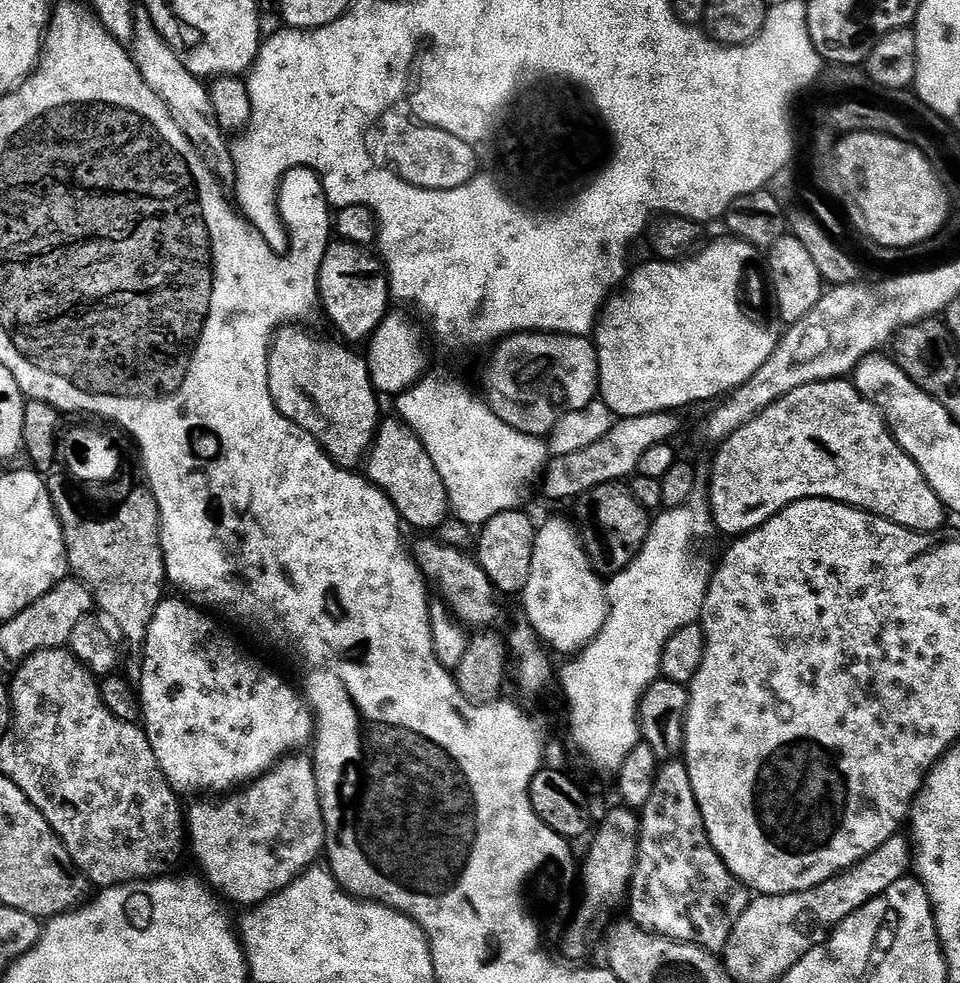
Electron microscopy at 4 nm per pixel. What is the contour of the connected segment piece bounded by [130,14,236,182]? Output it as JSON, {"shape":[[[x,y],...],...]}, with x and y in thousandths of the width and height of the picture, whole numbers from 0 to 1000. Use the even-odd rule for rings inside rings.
{"shape":[[[153,14],[142,16],[142,35],[135,45],[135,56],[150,82],[170,100],[179,119],[188,125],[196,141],[216,160],[226,180],[233,185],[241,184],[246,178],[246,169],[242,165],[239,139],[233,139],[234,131],[226,122],[218,86],[194,68],[182,48],[172,41],[171,36],[163,30],[158,17]]]}

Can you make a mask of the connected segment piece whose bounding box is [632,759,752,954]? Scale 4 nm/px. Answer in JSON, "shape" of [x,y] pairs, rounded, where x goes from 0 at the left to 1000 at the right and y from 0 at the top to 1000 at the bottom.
{"shape":[[[711,772],[693,776],[683,786],[680,806],[667,831],[665,887],[673,903],[671,916],[660,926],[659,937],[675,949],[751,969],[783,909],[738,854]]]}

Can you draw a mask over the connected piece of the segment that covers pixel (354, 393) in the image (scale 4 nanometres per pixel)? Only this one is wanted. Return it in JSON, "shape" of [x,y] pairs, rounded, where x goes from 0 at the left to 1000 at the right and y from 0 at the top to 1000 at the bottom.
{"shape":[[[296,332],[283,343],[283,349],[279,356],[279,384],[284,400],[309,399],[318,403],[327,414],[333,418],[333,423],[346,434],[350,445],[346,452],[354,459],[353,467],[359,473],[371,474],[380,467],[381,461],[392,443],[392,436],[396,434],[398,420],[392,394],[388,391],[388,381],[383,378],[383,367],[378,361],[370,362],[357,349],[349,350],[346,346],[336,346],[325,338],[313,334],[317,332]]]}

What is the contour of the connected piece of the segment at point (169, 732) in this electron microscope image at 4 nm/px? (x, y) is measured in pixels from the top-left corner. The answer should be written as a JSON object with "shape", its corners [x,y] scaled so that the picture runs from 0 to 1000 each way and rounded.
{"shape":[[[172,607],[163,619],[160,629],[154,638],[151,653],[148,658],[148,693],[150,692],[150,732],[154,753],[167,776],[171,790],[179,797],[180,802],[222,802],[225,808],[233,808],[247,800],[257,799],[272,790],[284,777],[289,776],[297,767],[305,763],[313,763],[321,752],[327,749],[327,724],[320,711],[311,703],[308,704],[300,696],[295,696],[289,688],[281,686],[280,680],[269,670],[256,665],[238,645],[227,640],[226,633],[219,627],[211,627],[206,620],[192,612],[188,608]]]}

